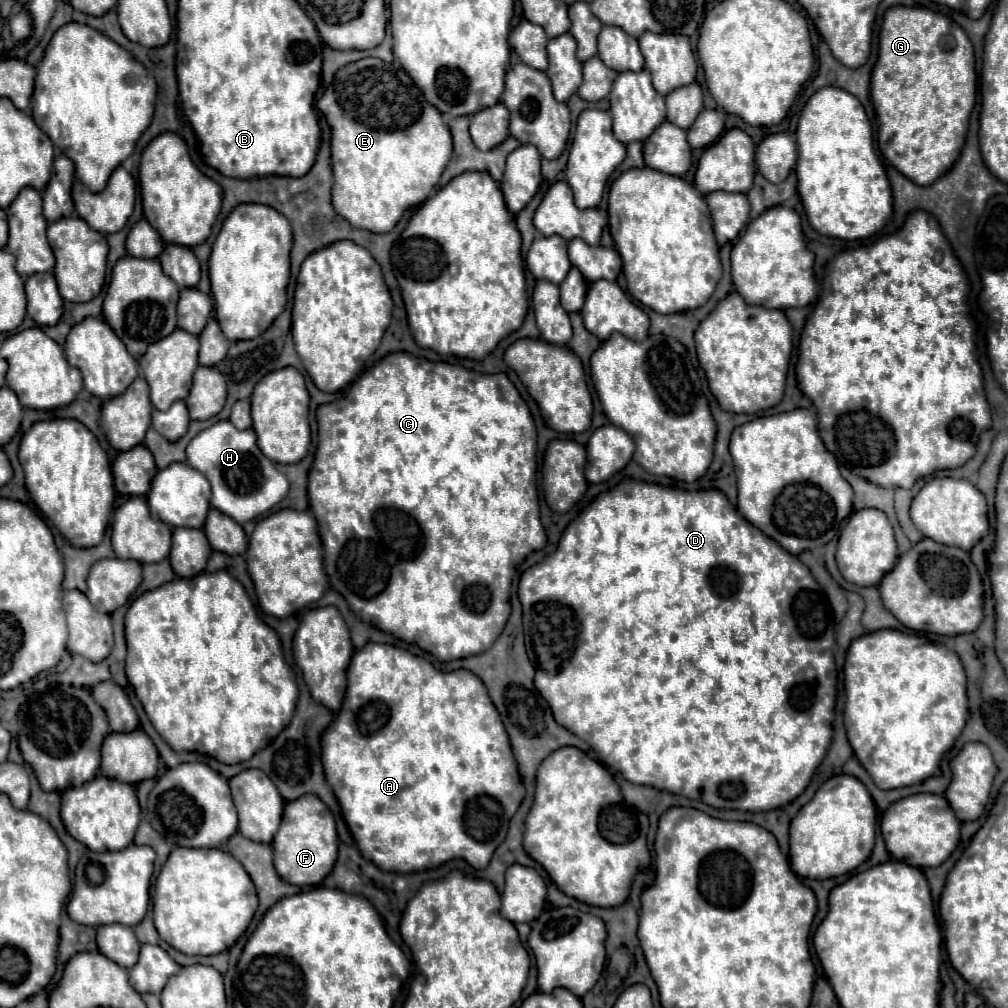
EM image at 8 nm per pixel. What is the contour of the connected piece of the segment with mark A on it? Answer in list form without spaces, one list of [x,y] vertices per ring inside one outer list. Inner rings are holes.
[[[367,643],[363,649],[357,649],[353,653],[353,663],[347,671],[347,691],[345,691],[345,703],[341,705],[341,711],[335,713],[335,719],[327,729],[321,733],[321,763],[327,777],[329,787],[333,787],[333,793],[341,805],[341,813],[347,821],[349,833],[355,839],[361,855],[375,863],[383,871],[393,873],[417,873],[427,869],[437,869],[451,859],[465,859],[475,871],[481,871],[487,867],[493,851],[503,843],[509,827],[509,819],[519,809],[525,787],[523,779],[517,771],[517,761],[511,751],[511,743],[507,737],[507,731],[501,723],[501,717],[497,709],[493,707],[487,689],[483,681],[467,671],[457,669],[443,673],[437,667],[433,667],[425,657],[417,657],[401,647],[387,645],[387,643]]]

